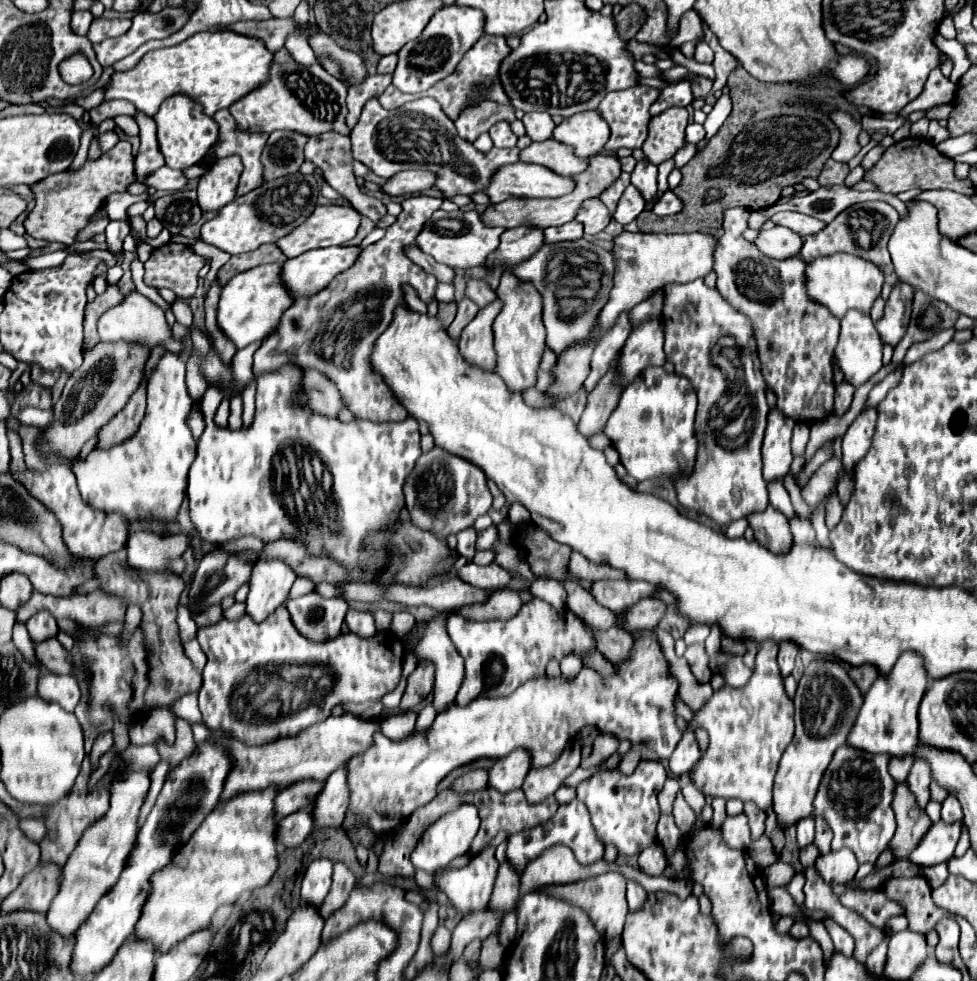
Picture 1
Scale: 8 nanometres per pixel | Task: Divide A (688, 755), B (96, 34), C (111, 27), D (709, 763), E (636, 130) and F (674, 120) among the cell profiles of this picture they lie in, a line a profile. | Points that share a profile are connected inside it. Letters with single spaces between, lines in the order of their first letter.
A
B C
D
E
F

